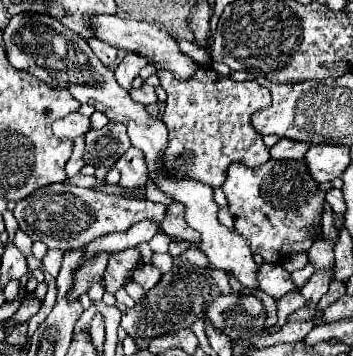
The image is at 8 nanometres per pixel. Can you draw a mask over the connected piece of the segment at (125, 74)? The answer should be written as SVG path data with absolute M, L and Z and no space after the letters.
M128 52L128 54L122 58L122 62L118 64L116 72L114 72L116 82L118 82L124 90L130 90L132 80L138 76L138 72L140 72L146 64L148 64L146 58L142 58L140 54L132 54L132 52Z

